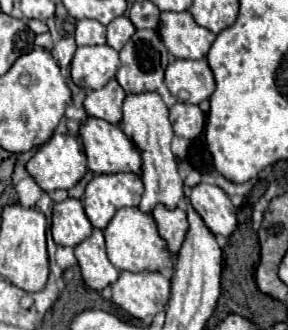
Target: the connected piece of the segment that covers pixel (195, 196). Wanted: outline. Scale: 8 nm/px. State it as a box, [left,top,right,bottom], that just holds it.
[190,185,238,237]

